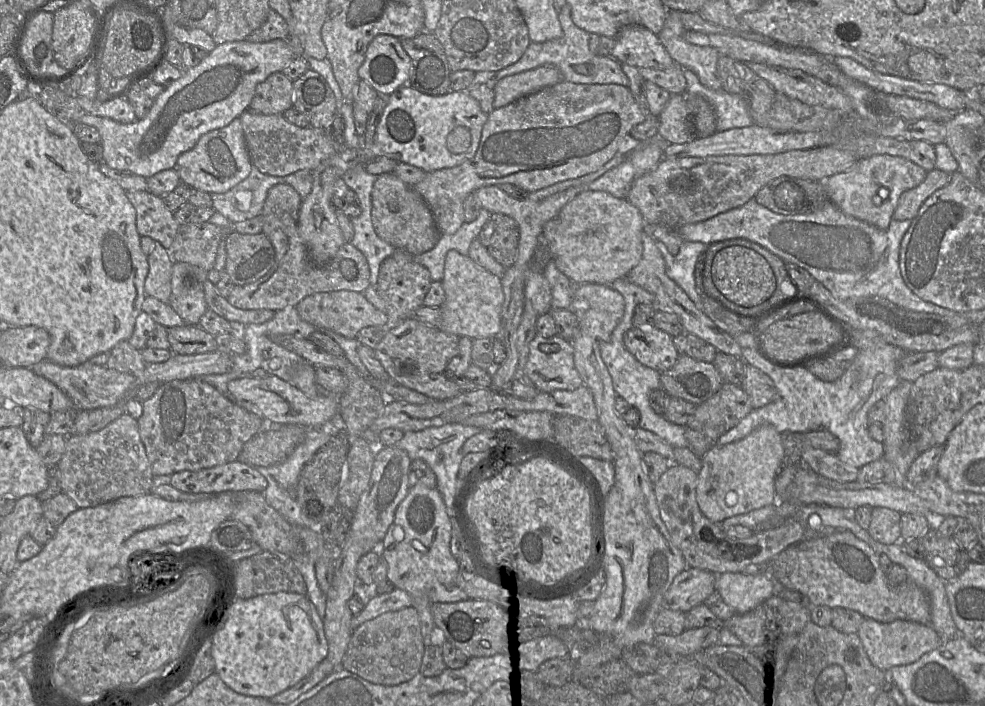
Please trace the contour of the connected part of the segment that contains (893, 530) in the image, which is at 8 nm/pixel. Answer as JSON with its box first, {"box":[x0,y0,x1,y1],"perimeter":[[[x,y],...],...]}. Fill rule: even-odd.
{"box":[868,507,901,544],"perimeter":[[[884,507],[873,508],[868,532],[876,541],[883,544],[901,542],[901,516],[896,510]]]}

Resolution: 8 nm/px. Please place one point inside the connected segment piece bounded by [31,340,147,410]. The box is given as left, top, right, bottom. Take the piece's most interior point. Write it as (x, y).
(101, 381)

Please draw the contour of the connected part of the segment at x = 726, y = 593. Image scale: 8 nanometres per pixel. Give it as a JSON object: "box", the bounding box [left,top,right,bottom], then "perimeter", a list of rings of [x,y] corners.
{"box":[715,572,774,613],"perimeter":[[[742,572],[717,574],[715,590],[735,613],[747,613],[774,595],[770,574],[749,575]]]}

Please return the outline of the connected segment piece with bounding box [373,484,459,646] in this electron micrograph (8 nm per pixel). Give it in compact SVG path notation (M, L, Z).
M422 484L410 487L398 505L394 520L380 546L373 551L378 551L387 563L387 580L411 596L412 607L419 615L424 645L431 645L430 634L434 623L430 591L435 585L454 584L459 573L459 564L452 554L454 545L451 544L450 519L438 489Z

